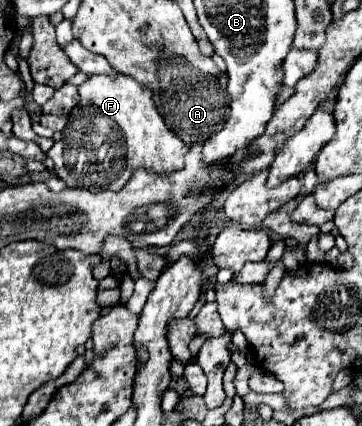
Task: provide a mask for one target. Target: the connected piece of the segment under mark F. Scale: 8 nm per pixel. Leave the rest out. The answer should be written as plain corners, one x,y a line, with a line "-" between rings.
90,75
84,85
78,87
80,105
70,113
68,125
62,131
62,141
54,143
48,151
48,157
54,161
56,175
72,189
88,189
92,193
100,191
120,191
126,181
132,177
136,169
150,169
158,175
168,175
180,171
184,167
184,155
190,151
192,143
184,143
176,137
166,123
162,121
156,105
152,101
152,93
138,85
128,75

